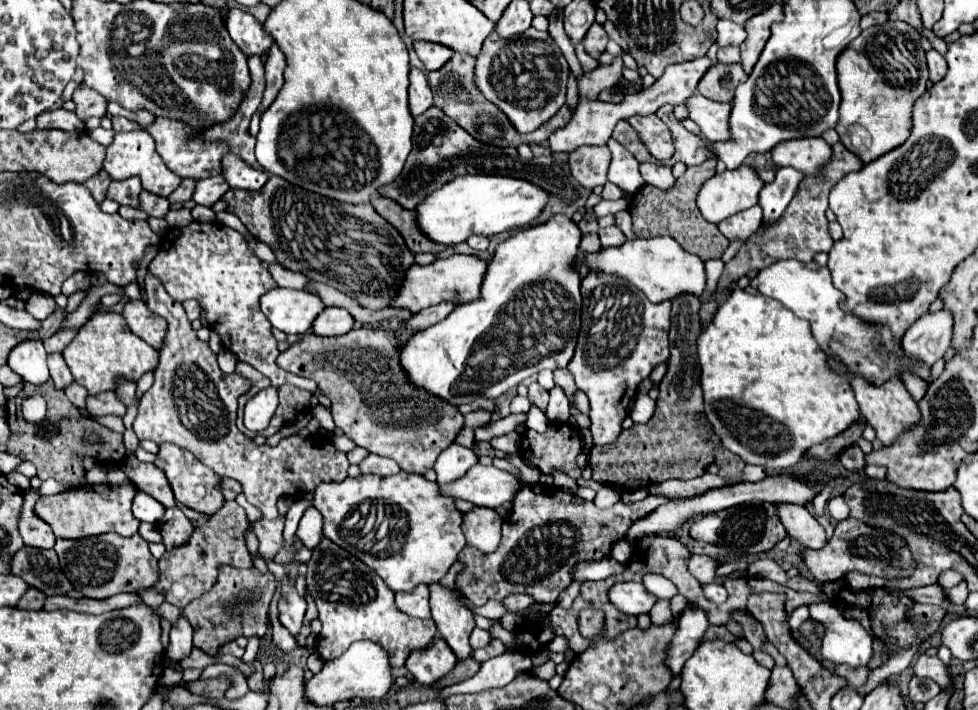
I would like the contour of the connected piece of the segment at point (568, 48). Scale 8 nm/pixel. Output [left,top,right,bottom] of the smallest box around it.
[549,8,583,80]

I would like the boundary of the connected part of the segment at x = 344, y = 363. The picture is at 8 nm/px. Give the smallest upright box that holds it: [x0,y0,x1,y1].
[277,328,463,474]

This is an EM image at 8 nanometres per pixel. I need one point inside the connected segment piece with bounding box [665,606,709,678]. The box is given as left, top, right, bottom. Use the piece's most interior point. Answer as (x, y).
(693, 623)

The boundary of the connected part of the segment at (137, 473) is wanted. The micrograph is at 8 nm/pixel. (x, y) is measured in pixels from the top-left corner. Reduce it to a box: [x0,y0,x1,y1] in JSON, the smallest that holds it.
[121,456,175,508]

